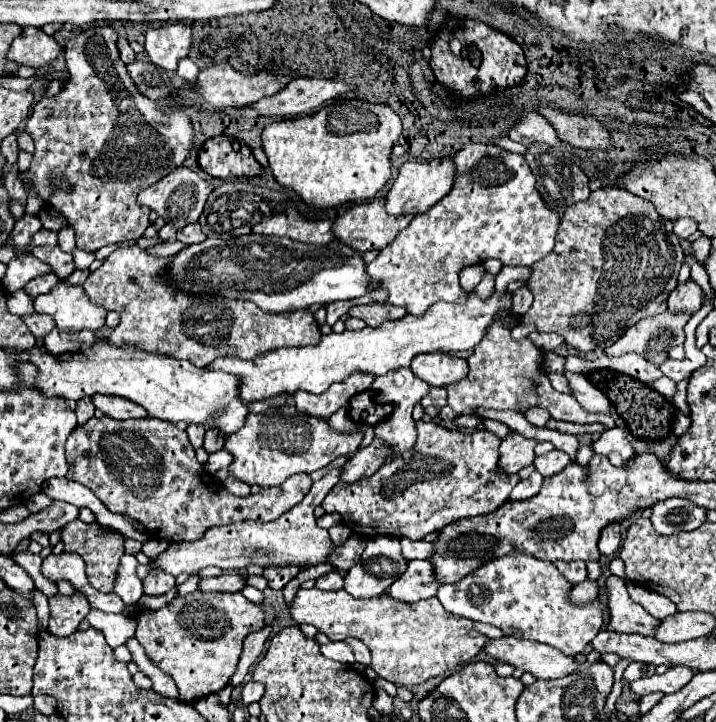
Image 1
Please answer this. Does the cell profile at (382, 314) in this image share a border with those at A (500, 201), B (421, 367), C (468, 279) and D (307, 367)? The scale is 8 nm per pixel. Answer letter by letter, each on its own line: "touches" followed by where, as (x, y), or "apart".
A: touches (396, 306)
B: apart
C: apart
D: touches (386, 321)

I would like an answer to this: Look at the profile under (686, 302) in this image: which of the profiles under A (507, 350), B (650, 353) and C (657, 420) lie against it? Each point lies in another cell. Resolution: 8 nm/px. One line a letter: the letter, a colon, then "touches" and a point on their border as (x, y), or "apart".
A: apart
B: touches (678, 313)
C: apart

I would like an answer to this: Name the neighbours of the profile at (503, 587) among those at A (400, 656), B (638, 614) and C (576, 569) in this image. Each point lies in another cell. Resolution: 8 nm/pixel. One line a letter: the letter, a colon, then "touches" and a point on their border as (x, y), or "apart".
A: touches (451, 612)
B: touches (605, 617)
C: touches (562, 575)

